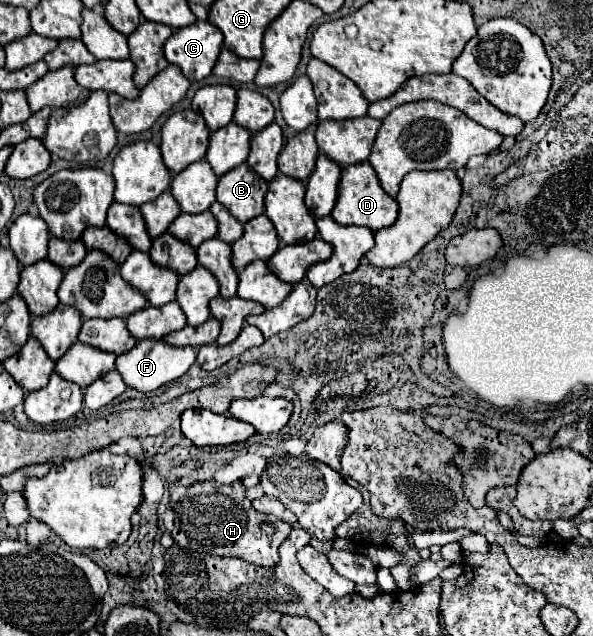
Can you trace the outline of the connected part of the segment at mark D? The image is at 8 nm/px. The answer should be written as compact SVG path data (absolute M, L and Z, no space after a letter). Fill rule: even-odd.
M370 162L352 164L350 168L344 168L338 188L340 188L338 198L336 198L336 204L334 204L332 214L330 214L338 224L366 226L372 232L376 232L380 228L386 228L386 226L394 224L394 220L398 218L398 204L392 196L388 196L382 190L382 186L378 182L378 176L376 176L374 168L370 166Z

